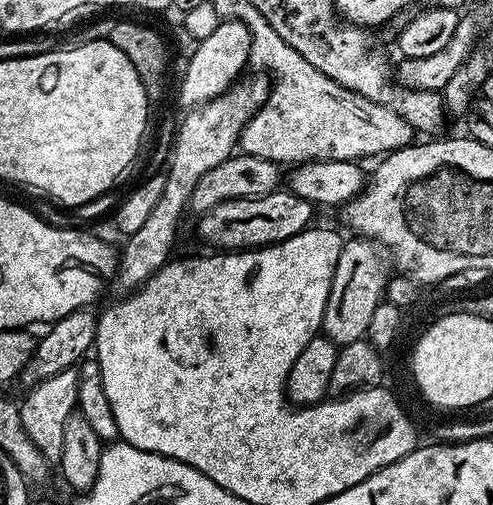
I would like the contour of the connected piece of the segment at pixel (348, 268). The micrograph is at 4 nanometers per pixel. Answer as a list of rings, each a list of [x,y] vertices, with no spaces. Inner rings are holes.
[[[351,237],[344,242],[337,269],[333,273],[329,301],[325,301],[321,328],[322,334],[336,345],[352,343],[366,336],[369,321],[373,321],[373,309],[377,309],[377,305],[384,302],[387,294],[387,263],[389,267],[388,256],[381,250],[380,244],[372,240]]]

